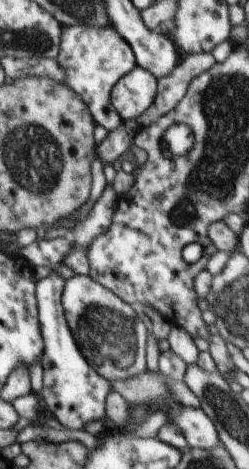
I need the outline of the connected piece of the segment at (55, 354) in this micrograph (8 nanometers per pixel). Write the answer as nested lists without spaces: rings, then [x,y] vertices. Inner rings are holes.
[[[63,259],[52,267],[47,277],[36,282],[38,319],[44,342],[44,353],[40,360],[44,370],[44,383],[38,396],[45,402],[45,412],[69,430],[84,430],[86,424],[95,420],[100,420],[106,426],[106,430],[116,428],[106,418],[106,396],[113,391],[111,383],[86,361],[84,354],[77,348],[77,341],[69,328],[62,305],[66,280],[55,270],[61,264]]]

